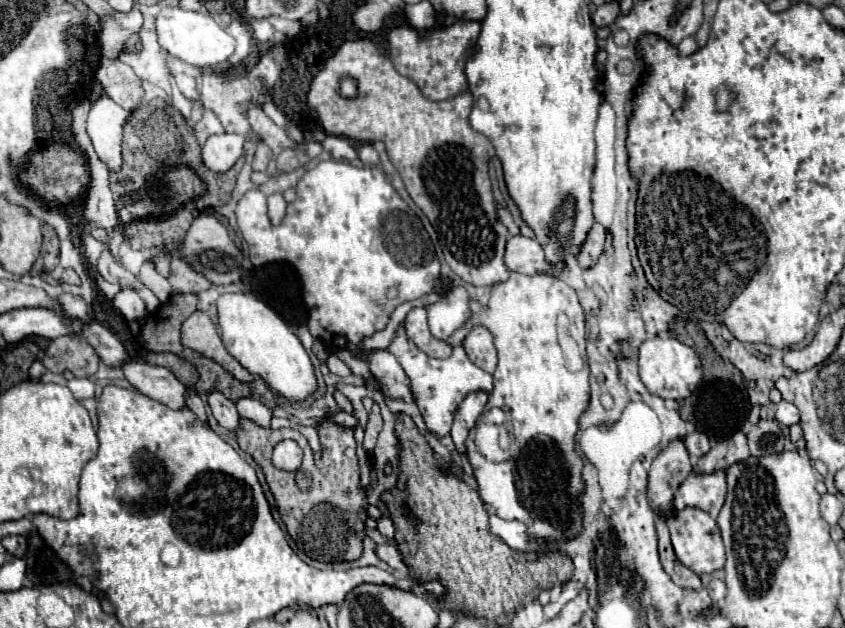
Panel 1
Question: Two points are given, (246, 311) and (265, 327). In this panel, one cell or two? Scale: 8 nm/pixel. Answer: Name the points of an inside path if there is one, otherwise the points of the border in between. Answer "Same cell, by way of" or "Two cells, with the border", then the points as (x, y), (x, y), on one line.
Same cell, by way of (256, 320)

